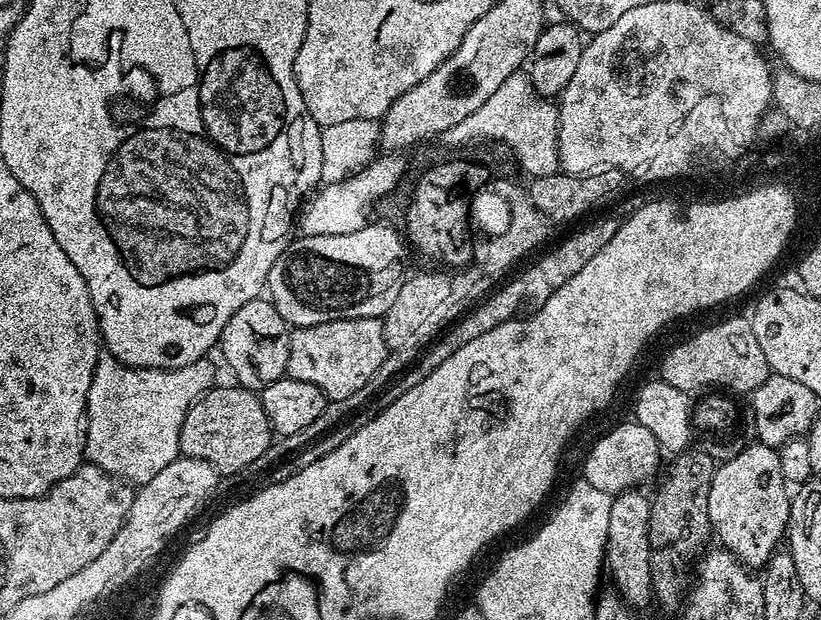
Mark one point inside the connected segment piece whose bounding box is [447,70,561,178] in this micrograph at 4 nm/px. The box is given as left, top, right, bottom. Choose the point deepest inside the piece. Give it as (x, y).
(520, 119)

